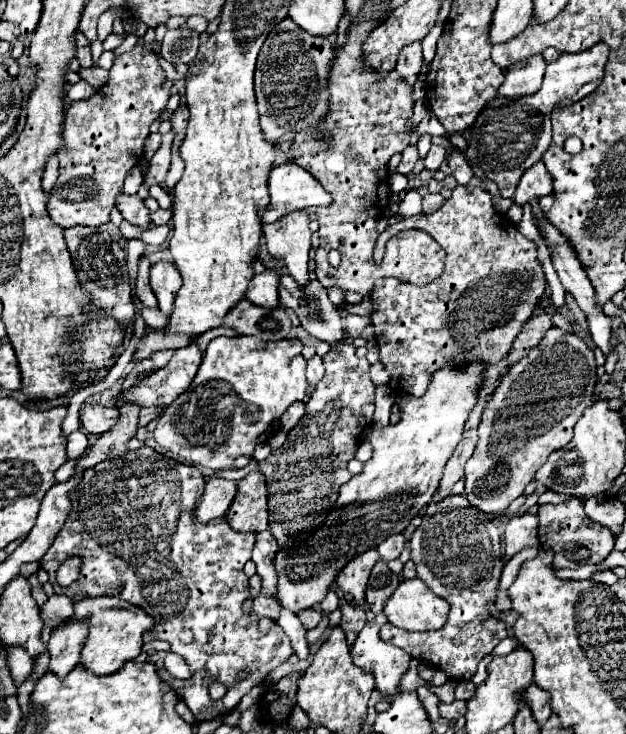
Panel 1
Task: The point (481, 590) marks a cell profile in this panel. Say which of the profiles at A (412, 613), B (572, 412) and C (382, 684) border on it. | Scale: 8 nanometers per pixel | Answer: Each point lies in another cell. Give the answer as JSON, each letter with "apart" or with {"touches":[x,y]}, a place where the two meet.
{"A":{"touches":[433,593]},"B":{"touches":[477,507]},"C":{"touches":[392,643]}}

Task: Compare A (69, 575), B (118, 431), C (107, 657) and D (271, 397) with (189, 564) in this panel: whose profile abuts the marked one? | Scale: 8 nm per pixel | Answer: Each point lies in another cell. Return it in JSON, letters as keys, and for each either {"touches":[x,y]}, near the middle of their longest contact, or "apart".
{"A":{"touches":[60,566]},"B":{"touches":[102,461]},"C":{"touches":[126,602]},"D":{"touches":[188,463]}}

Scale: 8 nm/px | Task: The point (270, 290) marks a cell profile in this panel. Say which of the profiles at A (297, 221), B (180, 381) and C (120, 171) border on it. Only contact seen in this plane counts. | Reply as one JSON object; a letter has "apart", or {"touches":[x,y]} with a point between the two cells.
{"A":{"touches":[280,266]},"B":"apart","C":"apart"}

